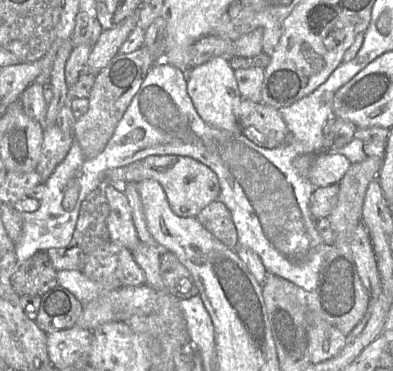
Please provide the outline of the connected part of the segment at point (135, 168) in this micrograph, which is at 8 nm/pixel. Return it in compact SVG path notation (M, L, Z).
M152 155L128 166L109 169L104 172L104 182L141 182L156 180L163 188L170 207L180 217L197 217L211 202L218 201L220 184L217 175L199 161L178 155Z

